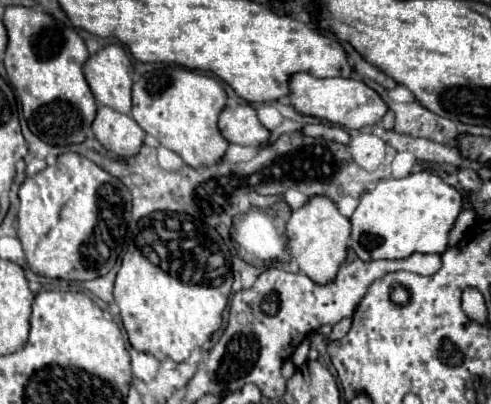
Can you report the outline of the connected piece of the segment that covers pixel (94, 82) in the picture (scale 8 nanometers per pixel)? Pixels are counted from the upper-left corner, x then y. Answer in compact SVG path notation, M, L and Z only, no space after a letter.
M108 44L86 60L84 76L98 104L130 114L130 66L132 64L120 44Z

